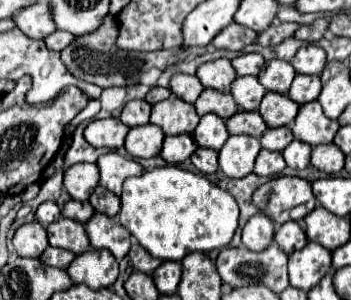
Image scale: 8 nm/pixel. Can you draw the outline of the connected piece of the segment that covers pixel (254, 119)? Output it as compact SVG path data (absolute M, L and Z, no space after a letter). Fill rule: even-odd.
M238 111L234 117L226 121L226 127L230 135L250 135L250 137L262 137L262 133L268 129L258 111Z

